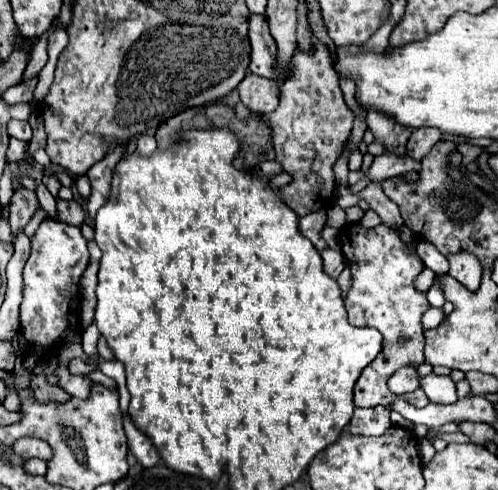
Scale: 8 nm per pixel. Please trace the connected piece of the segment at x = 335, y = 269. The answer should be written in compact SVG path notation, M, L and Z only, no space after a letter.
M323 249L323 251L321 251L321 257L323 257L323 263L325 263L325 271L327 271L333 279L337 279L337 277L341 275L341 271L345 269L345 265L347 265L343 253L333 251L333 249Z

